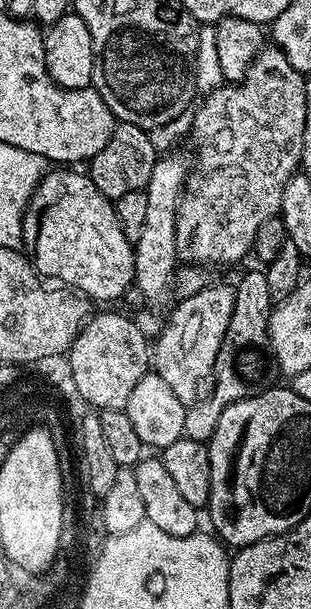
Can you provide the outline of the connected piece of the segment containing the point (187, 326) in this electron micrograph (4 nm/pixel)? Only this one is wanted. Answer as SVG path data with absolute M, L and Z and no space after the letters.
M231 283L215 284L177 303L168 325L161 330L160 337L154 340L150 352L154 371L186 406L197 403L201 399L200 387L213 379L216 351L222 346L226 326L230 326L230 314L234 310L235 287Z

